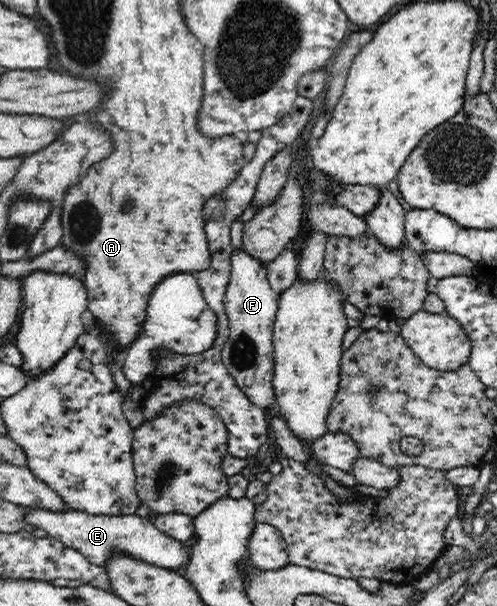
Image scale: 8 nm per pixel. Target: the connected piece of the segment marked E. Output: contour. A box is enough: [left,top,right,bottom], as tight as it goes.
[25,508,189,571]

